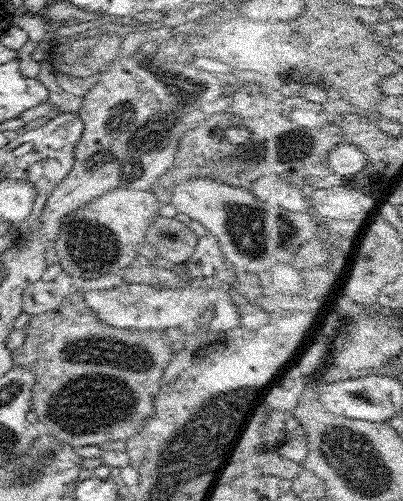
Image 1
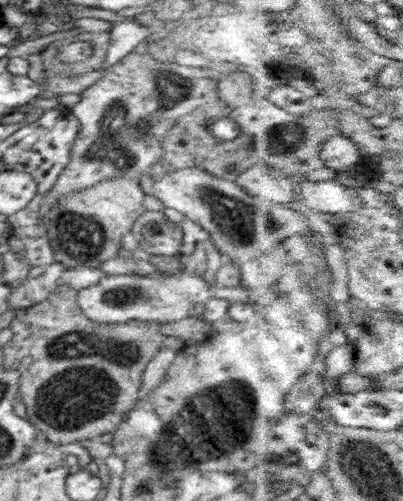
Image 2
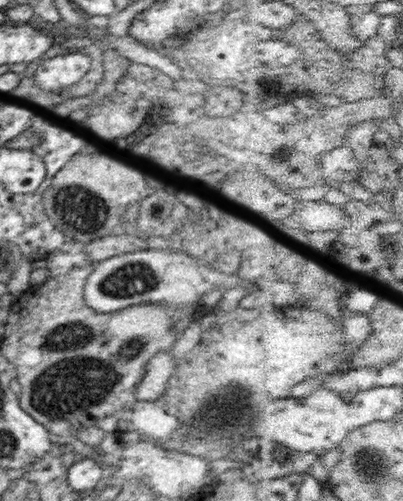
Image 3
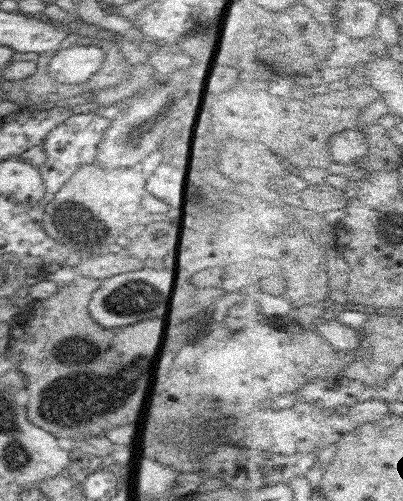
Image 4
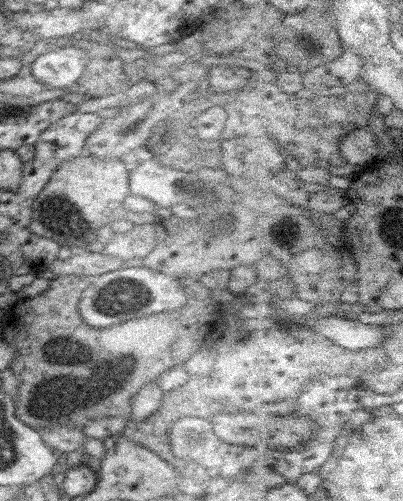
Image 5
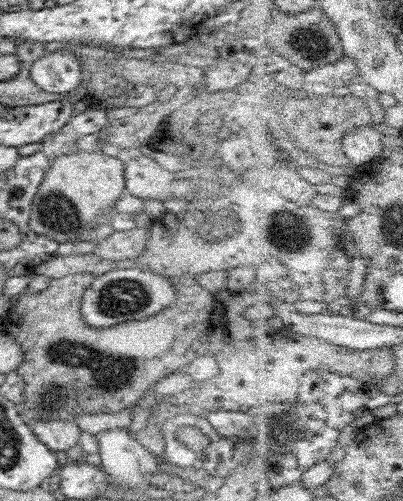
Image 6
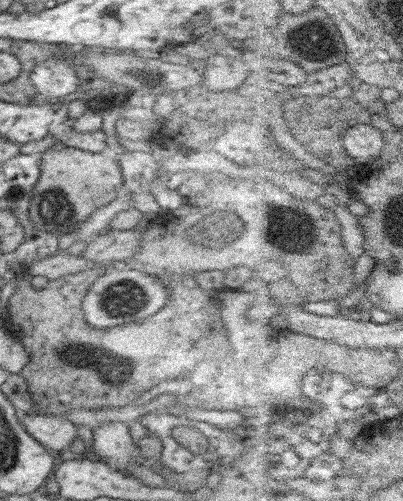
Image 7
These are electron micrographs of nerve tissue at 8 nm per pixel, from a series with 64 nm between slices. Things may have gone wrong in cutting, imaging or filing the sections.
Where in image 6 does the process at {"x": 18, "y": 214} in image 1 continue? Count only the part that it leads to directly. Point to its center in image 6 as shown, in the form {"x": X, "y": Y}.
{"x": 0, "y": 160}

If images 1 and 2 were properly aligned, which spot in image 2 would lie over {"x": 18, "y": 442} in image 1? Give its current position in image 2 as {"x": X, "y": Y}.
{"x": 13, "y": 439}

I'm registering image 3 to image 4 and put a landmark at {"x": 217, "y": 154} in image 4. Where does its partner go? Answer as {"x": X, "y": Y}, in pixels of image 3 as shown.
{"x": 215, "y": 179}

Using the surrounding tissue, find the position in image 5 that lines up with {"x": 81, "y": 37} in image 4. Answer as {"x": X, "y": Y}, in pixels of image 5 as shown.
{"x": 68, "y": 35}

